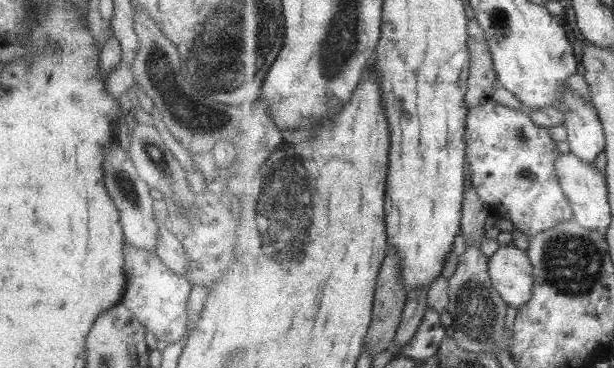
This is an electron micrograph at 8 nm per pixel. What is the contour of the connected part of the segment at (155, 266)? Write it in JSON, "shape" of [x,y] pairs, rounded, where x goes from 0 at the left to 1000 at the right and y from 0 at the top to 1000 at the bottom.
{"shape":[[[200,663],[200,742],[205,755],[202,804],[195,810],[200,829],[215,861],[231,880],[256,927],[272,938],[283,935],[306,891],[303,832],[313,774],[300,753],[277,734],[254,693],[252,682],[236,682],[217,671],[215,663]]]}

